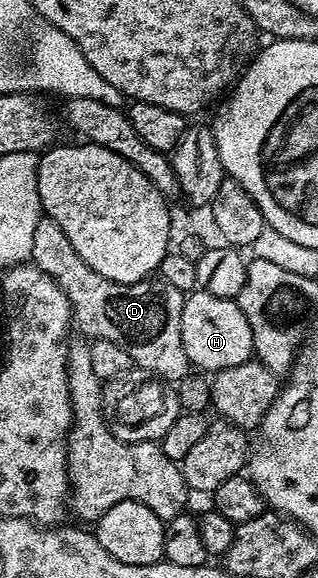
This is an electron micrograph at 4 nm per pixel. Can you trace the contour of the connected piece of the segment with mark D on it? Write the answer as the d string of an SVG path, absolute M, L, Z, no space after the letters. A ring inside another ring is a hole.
M43 218L36 225L36 233L32 233L32 253L30 254L33 266L39 267L68 297L70 302L70 313L72 323L75 328L83 331L87 340L93 341L103 339L112 341L115 345L120 345L128 357L143 371L149 371L151 375L165 379L171 385L177 385L182 378L191 374L192 364L188 353L184 353L184 341L180 337L180 317L184 317L184 305L186 295L180 289L168 285L161 277L151 277L141 279L135 283L121 283L100 277L100 273L93 271L88 264L72 249L72 241L68 241L68 236L64 229L56 221Z

